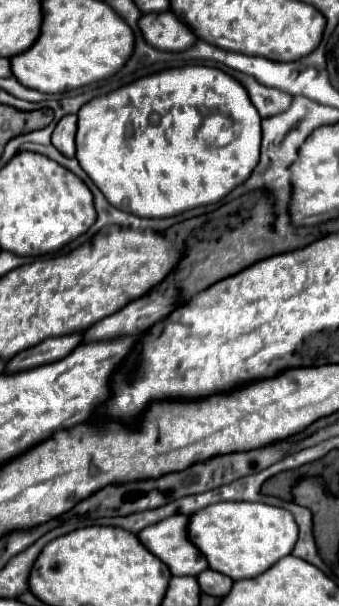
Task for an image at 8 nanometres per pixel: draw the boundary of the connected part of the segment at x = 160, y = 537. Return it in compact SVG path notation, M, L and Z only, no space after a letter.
M174 515L138 533L146 549L162 559L174 575L198 575L208 569L206 557L202 557L186 537L188 519L186 515Z

